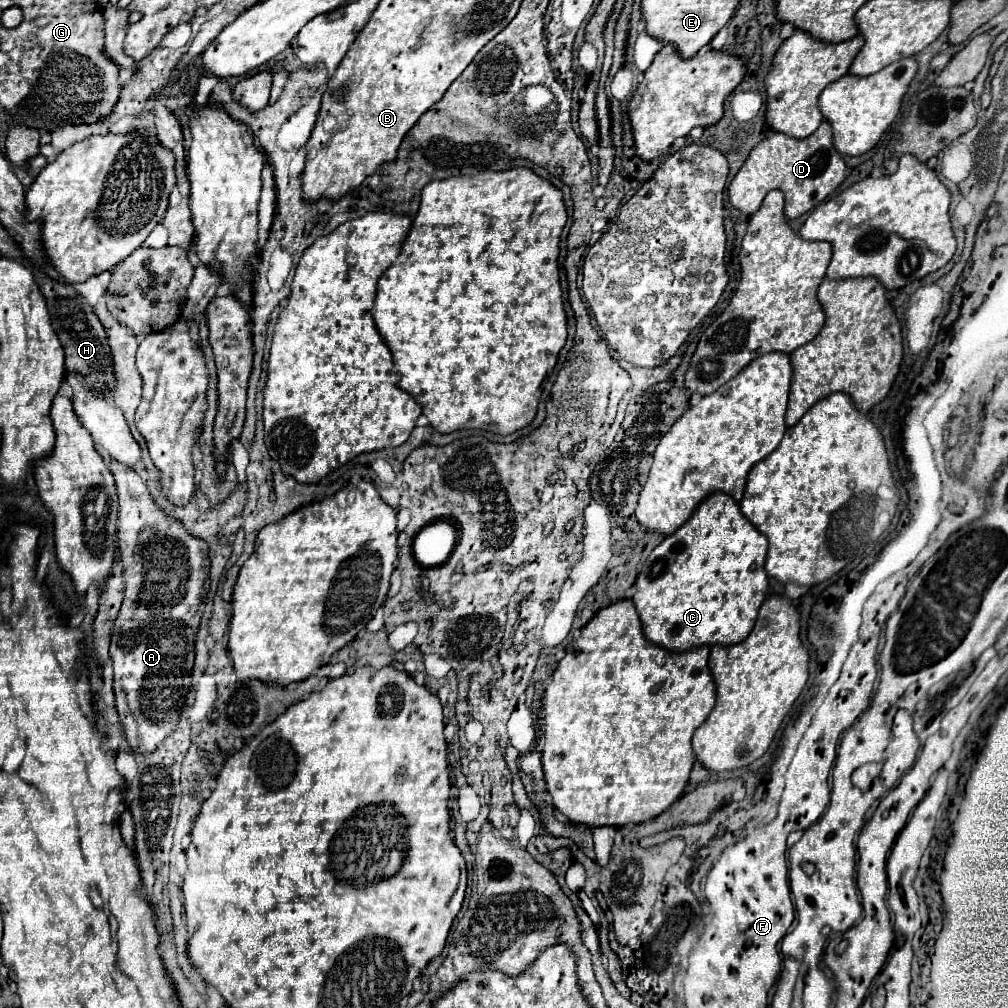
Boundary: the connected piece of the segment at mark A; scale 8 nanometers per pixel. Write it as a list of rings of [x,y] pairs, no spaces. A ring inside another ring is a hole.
[[[107,461],[109,471],[115,477],[115,485],[117,485],[117,495],[119,495],[119,547],[121,547],[121,563],[125,567],[125,603],[121,605],[121,611],[117,615],[115,627],[113,627],[113,635],[111,635],[111,659],[113,659],[113,687],[117,693],[125,695],[125,703],[129,707],[129,713],[135,717],[137,721],[137,731],[129,735],[129,745],[133,751],[153,751],[157,749],[157,745],[169,735],[169,731],[173,731],[173,727],[179,721],[179,715],[183,711],[183,703],[185,703],[185,695],[189,691],[189,681],[191,681],[191,669],[193,669],[193,645],[195,645],[195,635],[197,635],[197,627],[199,627],[199,619],[201,619],[201,607],[203,607],[203,583],[205,583],[205,575],[207,575],[207,561],[205,555],[201,551],[201,547],[207,547],[207,543],[201,543],[199,539],[193,539],[193,535],[189,535],[185,531],[185,527],[181,527],[181,523],[169,519],[151,499],[143,479],[139,477],[137,471],[133,471],[131,467],[123,465],[123,463],[115,463],[115,461]]]

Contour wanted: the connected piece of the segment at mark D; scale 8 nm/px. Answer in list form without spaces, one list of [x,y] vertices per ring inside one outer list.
[[[823,121],[819,129],[805,139],[793,139],[783,133],[767,135],[759,145],[753,147],[747,161],[731,181],[727,195],[735,209],[743,211],[745,215],[751,215],[757,211],[769,191],[779,189],[785,195],[785,217],[795,219],[823,203],[843,183],[843,179],[843,157],[833,151],[829,123]]]

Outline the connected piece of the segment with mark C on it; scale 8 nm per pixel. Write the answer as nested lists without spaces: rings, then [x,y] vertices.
[[[725,493],[712,494],[705,503],[701,503],[701,507],[697,507],[697,511],[693,511],[689,523],[685,523],[677,535],[669,535],[669,539],[663,539],[663,543],[653,549],[637,575],[637,593],[633,595],[633,603],[641,619],[645,639],[669,651],[741,643],[753,629],[759,607],[769,595],[769,577],[763,569],[765,557],[767,539],[741,515],[739,505]]]

